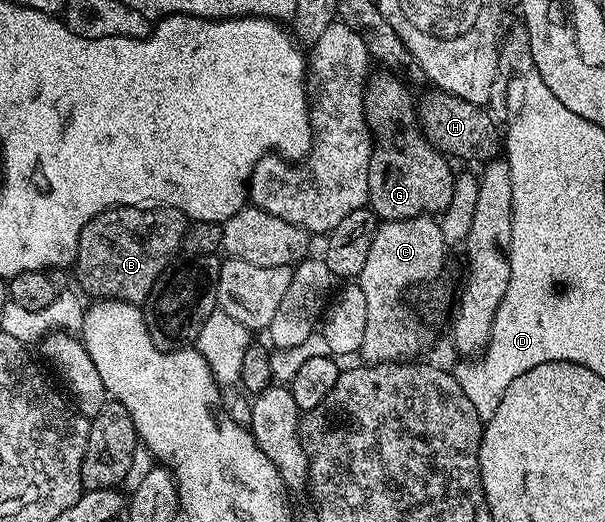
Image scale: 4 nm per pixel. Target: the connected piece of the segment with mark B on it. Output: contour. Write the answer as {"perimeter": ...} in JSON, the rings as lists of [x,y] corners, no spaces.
{"perimeter":[[[115,206],[96,214],[82,228],[78,258],[72,265],[78,284],[98,300],[123,300],[145,305],[158,277],[170,267],[182,247],[188,218],[169,206]]]}

